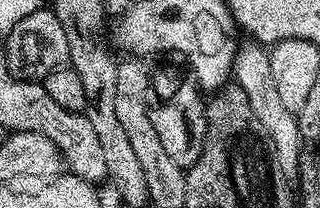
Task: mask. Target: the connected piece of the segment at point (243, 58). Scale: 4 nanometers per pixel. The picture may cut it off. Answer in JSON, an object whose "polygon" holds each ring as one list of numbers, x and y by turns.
{"polygon":[[256,41,242,42,237,48,237,58,233,61,232,78,241,86,243,93,247,93,247,101,251,101,251,109,259,121,261,130,269,140,273,155,277,158,277,164,281,172,288,180,294,180,298,176,300,163,303,158,303,140,299,133,297,116,283,105,279,98,279,89,275,89,275,76,271,74,271,61,269,51]]}

